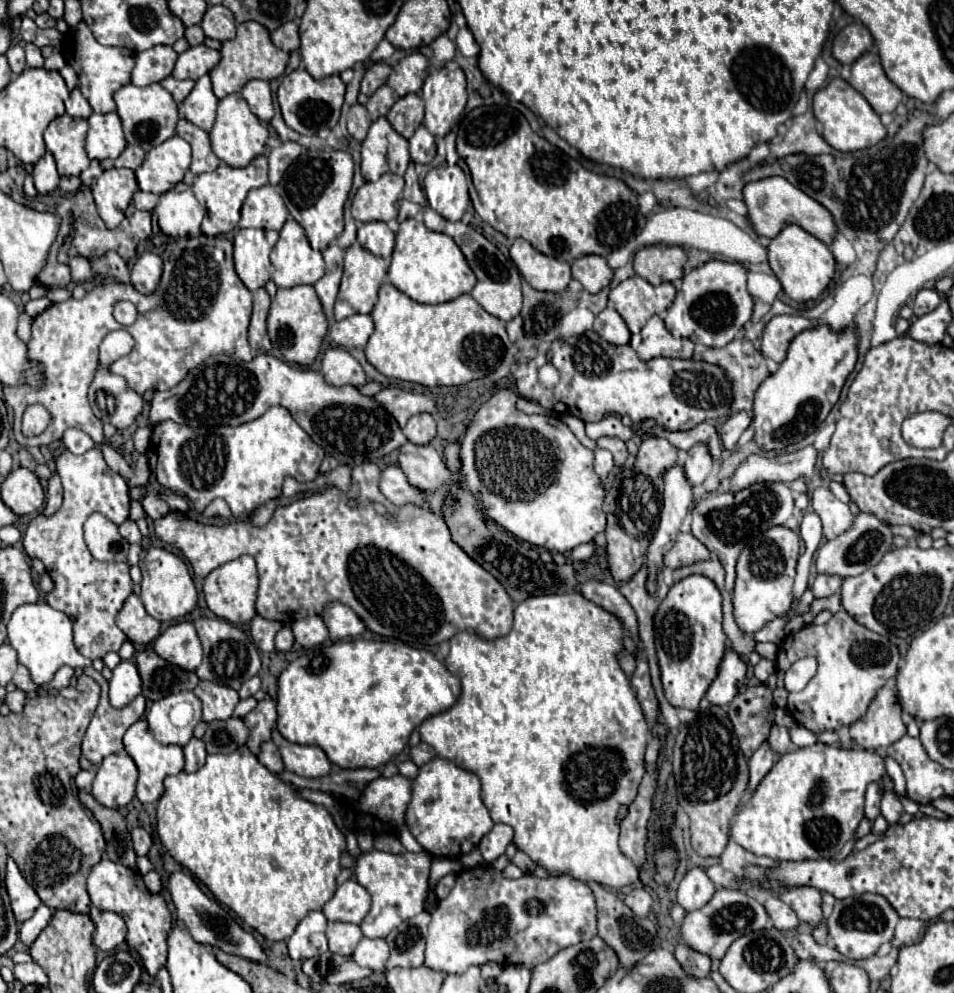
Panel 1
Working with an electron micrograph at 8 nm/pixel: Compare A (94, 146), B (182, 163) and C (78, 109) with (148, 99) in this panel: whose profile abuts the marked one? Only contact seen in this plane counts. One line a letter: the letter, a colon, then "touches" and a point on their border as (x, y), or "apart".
A: touches (121, 126)
B: touches (160, 143)
C: apart

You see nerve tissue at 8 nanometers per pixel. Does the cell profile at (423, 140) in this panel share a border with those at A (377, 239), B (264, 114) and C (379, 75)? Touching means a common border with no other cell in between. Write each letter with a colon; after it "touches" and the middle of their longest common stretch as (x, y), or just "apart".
A: apart
B: apart
C: apart

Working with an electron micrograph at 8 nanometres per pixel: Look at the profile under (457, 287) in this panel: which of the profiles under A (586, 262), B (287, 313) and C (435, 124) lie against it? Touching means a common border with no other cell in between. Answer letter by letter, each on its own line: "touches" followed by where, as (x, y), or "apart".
A: apart
B: apart
C: apart

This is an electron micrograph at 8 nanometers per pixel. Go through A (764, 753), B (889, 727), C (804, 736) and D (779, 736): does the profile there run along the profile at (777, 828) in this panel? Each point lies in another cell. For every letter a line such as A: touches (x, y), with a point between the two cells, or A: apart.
A: touches (764, 776)
B: touches (869, 748)
C: touches (805, 746)
D: touches (785, 752)

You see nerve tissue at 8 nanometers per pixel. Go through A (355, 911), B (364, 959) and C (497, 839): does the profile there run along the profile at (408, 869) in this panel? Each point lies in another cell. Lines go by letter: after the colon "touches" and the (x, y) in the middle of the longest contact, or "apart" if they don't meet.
A: touches (368, 894)
B: touches (373, 938)
C: apart

